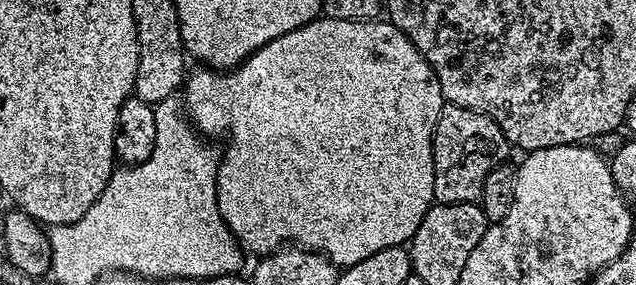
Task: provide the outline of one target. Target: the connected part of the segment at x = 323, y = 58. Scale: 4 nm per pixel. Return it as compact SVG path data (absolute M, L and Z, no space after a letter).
M320 17L315 19L312 23L301 25L289 33L285 33L281 37L269 41L269 45L257 49L243 63L240 63L238 67L228 70L226 73L220 73L215 69L195 70L199 71L193 72L192 75L190 72L190 74L186 76L185 82L181 87L181 96L183 95L184 101L187 102L187 111L185 110L185 115L204 136L227 134L227 148L224 146L221 151L215 192L217 193L217 205L219 206L221 217L225 221L227 228L234 233L235 240L238 241L239 246L243 248L244 252L251 254L252 251L252 253L255 254L255 257L262 257L278 251L278 249L282 248L284 245L292 243L303 249L322 252L337 268L346 269L353 265L357 265L361 261L365 261L365 257L373 257L373 253L381 253L381 249L401 247L410 244L411 239L417 233L417 225L421 225L425 213L435 203L435 166L433 165L433 145L431 144L431 141L435 138L437 117L441 113L445 100L441 93L441 85L437 81L437 77L429 65L429 61L415 48L413 41L409 41L409 37L405 37L405 33L401 33L401 29L397 29L390 21L376 21L374 19L370 19L369 21L337 21L336 19Z

